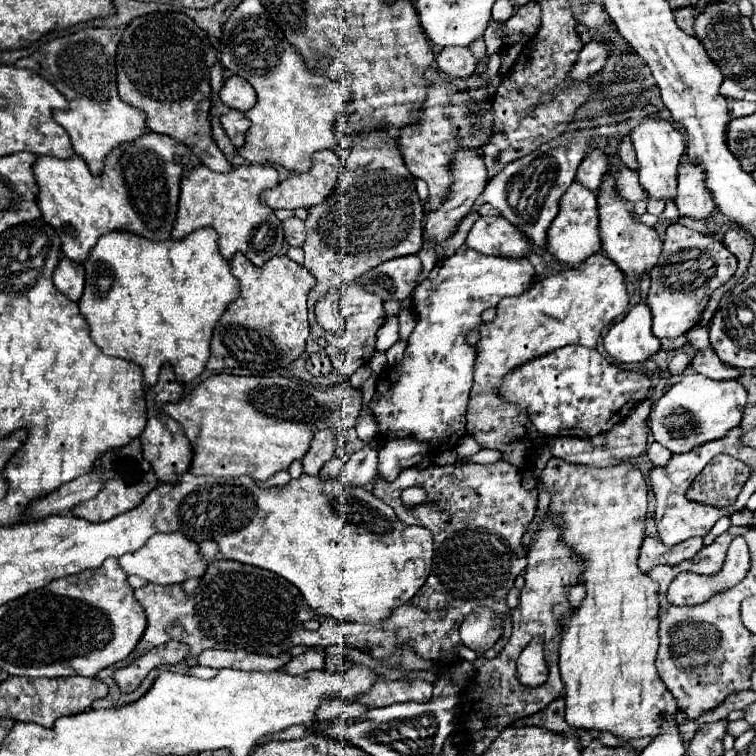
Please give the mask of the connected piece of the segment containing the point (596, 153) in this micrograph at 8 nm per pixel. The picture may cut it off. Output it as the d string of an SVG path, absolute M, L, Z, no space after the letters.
M593 148L585 156L585 160L581 162L581 166L577 170L577 180L583 186L587 186L589 190L597 192L597 188L599 188L603 176L605 176L605 172L607 172L607 166L609 166L609 156L603 150Z

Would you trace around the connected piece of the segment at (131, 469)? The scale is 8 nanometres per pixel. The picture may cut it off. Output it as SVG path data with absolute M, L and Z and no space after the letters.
M137 438L121 448L111 448L109 452L99 456L93 466L93 472L101 474L101 478L105 480L101 492L95 498L85 500L71 508L73 516L79 516L79 518L85 518L91 522L105 522L105 520L111 520L113 516L119 516L119 514L139 506L141 500L147 496L147 492L151 492L159 484L151 464L141 454L141 442Z

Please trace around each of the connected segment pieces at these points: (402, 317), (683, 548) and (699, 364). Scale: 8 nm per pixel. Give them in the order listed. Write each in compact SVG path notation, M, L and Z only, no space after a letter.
M409 306L409 308L403 308L397 318L399 318L399 340L407 340L409 334L413 332L413 328L415 328L417 314Z
M647 536L639 554L639 568L641 572L649 572L659 564L679 564L689 560L689 554L697 554L699 548L703 548L703 538L693 538L677 546L665 546L657 538Z
M713 348L699 350L695 354L695 358L691 360L691 364L693 364L693 368L699 374L703 374L707 378L713 378L713 380L729 380L729 378L737 380L741 376L741 370L739 368L733 368L733 366L729 366L725 362L721 362Z

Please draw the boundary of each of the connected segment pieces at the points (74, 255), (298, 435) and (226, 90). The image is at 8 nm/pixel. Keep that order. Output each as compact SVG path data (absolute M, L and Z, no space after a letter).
M153 132L115 146L107 154L103 174L99 176L89 172L87 162L79 154L67 160L39 156L33 164L39 184L37 202L43 218L61 236L63 254L69 260L83 262L99 236L109 230L131 230L145 238L167 240L177 216L181 174L197 164L199 158L185 144Z
M231 374L209 376L179 402L163 404L163 412L181 424L193 446L191 474L223 478L247 474L257 476L257 480L267 480L275 472L287 470L293 460L301 460L313 434L325 426L337 428L339 444L343 446L359 410L361 390L347 384L321 388L283 376Z
M231 76L229 80L225 80L219 98L233 110L239 112L247 112L247 108L253 108L255 104L255 92L253 86L247 84L247 80L239 78L239 76Z

